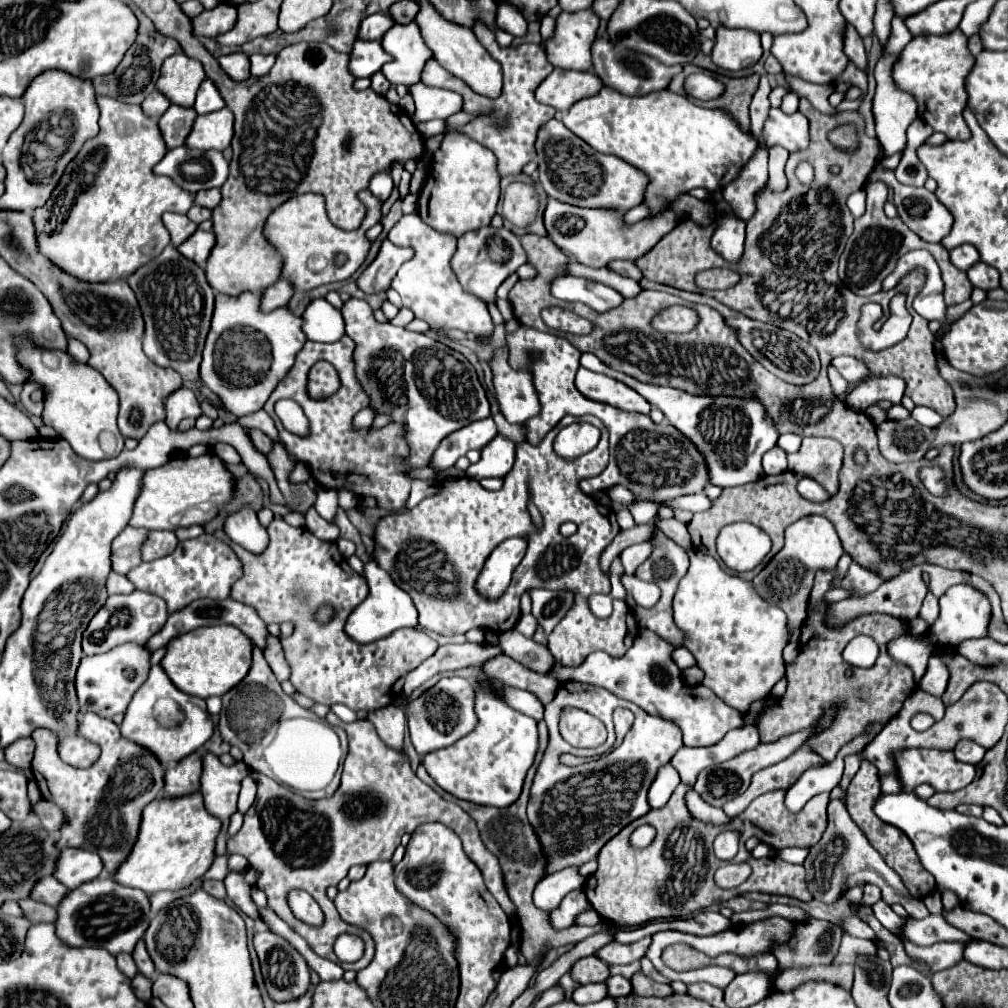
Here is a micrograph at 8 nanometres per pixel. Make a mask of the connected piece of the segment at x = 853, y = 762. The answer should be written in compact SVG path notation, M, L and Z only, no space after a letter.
M860 753L848 755L848 757L846 757L846 769L844 769L844 775L842 775L842 781L840 781L840 787L842 787L842 789L848 787L848 783L850 783L852 777L856 775L856 771L860 769L860 763L862 763L862 760L863 758Z

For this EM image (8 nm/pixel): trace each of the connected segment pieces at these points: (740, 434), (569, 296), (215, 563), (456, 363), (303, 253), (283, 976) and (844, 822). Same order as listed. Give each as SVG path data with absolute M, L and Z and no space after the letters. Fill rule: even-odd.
M582 353L580 365L594 373L610 375L634 391L638 391L650 405L656 405L666 419L682 431L686 437L702 449L706 461L710 463L710 483L718 487L736 487L758 481L764 477L762 471L762 455L772 449L780 437L778 429L774 427L772 417L766 413L764 405L756 397L726 397L726 395L690 395L686 391L674 387L658 387L642 383L626 373L620 373L606 363L602 363L594 353Z
M572 275L560 277L560 281L552 279L552 295L562 301L582 301L598 313L610 311L624 301L616 289L590 279L576 279Z
M208 533L198 539L180 541L172 555L142 563L138 565L138 569L132 569L128 573L128 579L136 585L136 589L162 597L168 605L168 613L176 613L196 599L226 599L230 595L230 587L240 577L242 563L236 553L230 549L228 543Z
M348 299L342 305L342 315L346 335L356 341L358 379L372 397L372 407L378 413L390 413L392 421L406 425L406 441L414 467L430 465L436 447L448 433L490 417L486 393L472 363L462 353L424 333L378 323L372 307L362 299Z
M360 191L358 199L368 207L368 215L360 229L356 231L342 231L326 215L326 203L322 195L306 193L306 195L294 195L290 201L280 205L266 221L266 237L270 237L272 245L278 245L278 251L282 253L286 265L282 267L282 277L290 277L294 281L294 287L298 291L310 291L314 287L326 285L326 283L300 283L300 281L330 281L330 279L348 279L366 259L372 241L366 237L366 231L376 225L382 219L382 201L372 195L370 191ZM336 255L346 255L346 261L342 265L336 265Z
M258 931L254 935L254 949L260 957L266 989L274 1001L290 1001L306 993L306 989L310 989L310 967L304 961L304 957L284 937L272 931Z
M830 801L828 805L828 829L824 831L822 839L810 847L810 853L804 861L806 867L806 883L814 899L820 899L824 903L836 903L846 889L852 889L856 885L864 887L868 883L874 883L882 889L882 897L888 905L900 903L912 919L924 919L928 917L928 909L922 899L916 899L908 893L902 879L894 869L890 869L882 857L878 857L878 851L866 841L866 835L854 825L850 819L846 807L842 801Z

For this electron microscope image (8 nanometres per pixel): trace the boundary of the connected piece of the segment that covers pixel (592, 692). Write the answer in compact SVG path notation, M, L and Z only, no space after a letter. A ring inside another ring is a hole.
M562 683L556 691L556 697L552 703L546 705L544 721L550 731L550 743L548 751L544 753L544 759L536 771L532 791L530 791L530 803L528 803L528 821L538 833L542 847L548 857L548 873L560 871L564 867L576 865L582 867L586 861L596 859L598 849L614 837L622 827L632 823L634 819L646 815L650 807L646 805L646 793L652 785L656 771L670 761L670 757L682 747L682 731L666 719L650 717L646 711L638 709L630 701L622 701L620 697L614 697L606 689L598 689L584 683ZM566 707L582 709L594 717L598 717L606 729L608 739L600 747L583 749L568 745L562 735L558 733L558 721L560 713ZM616 707L626 707L634 713L636 721L632 729L626 733L624 743L610 751L615 743L615 730L613 725L613 713ZM570 753L578 757L601 756L596 761L588 761L578 767L566 767L560 763L560 755Z

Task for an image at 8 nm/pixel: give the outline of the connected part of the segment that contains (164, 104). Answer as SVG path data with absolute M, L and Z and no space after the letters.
M160 91L150 93L150 97L146 97L146 101L142 103L144 113L154 117L154 119L160 119L166 113L168 107L170 107L170 99L164 93L160 93Z

